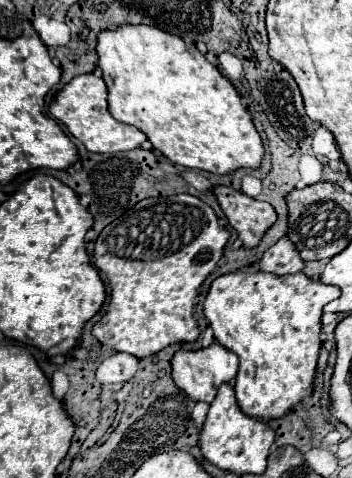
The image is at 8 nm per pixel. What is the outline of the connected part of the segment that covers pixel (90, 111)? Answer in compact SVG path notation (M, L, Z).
M82 74L72 78L54 98L54 102L50 104L50 116L60 120L68 132L78 138L90 152L126 152L126 150L134 150L138 148L144 140L146 134L140 132L134 126L126 126L118 120L112 118L112 114L108 112L108 90L104 80L98 74Z

